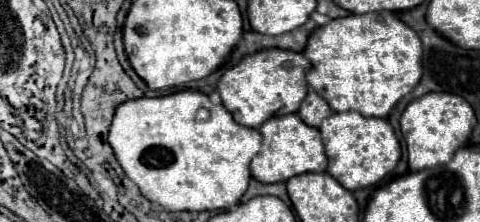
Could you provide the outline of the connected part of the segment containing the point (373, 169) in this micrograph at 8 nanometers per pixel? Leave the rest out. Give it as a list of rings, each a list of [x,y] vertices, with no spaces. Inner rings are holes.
[[[355,111],[333,113],[321,123],[319,131],[323,135],[325,155],[329,159],[327,173],[333,175],[333,179],[337,179],[349,191],[381,181],[395,169],[401,157],[401,145],[393,133],[393,127],[385,119],[369,119]]]

